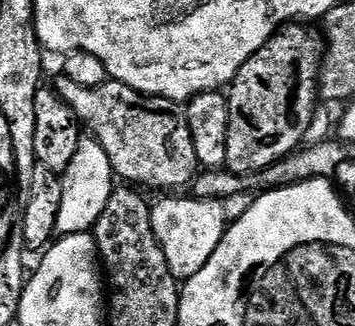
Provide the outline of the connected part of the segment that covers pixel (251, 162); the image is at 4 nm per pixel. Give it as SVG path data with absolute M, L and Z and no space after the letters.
M292 22L280 28L272 40L268 40L264 48L257 50L257 54L253 54L253 58L249 58L249 62L245 62L245 66L241 66L241 70L237 70L237 74L231 79L229 91L226 93L227 105L229 106L229 142L225 146L226 171L233 172L237 176L254 177L256 174L265 171L269 166L276 164L277 161L284 160L290 152L296 151L306 141L309 122L313 122L313 114L321 100L319 71L323 68L323 54L325 51L324 37L318 31L315 33L311 28L314 27L304 26L299 22Z

